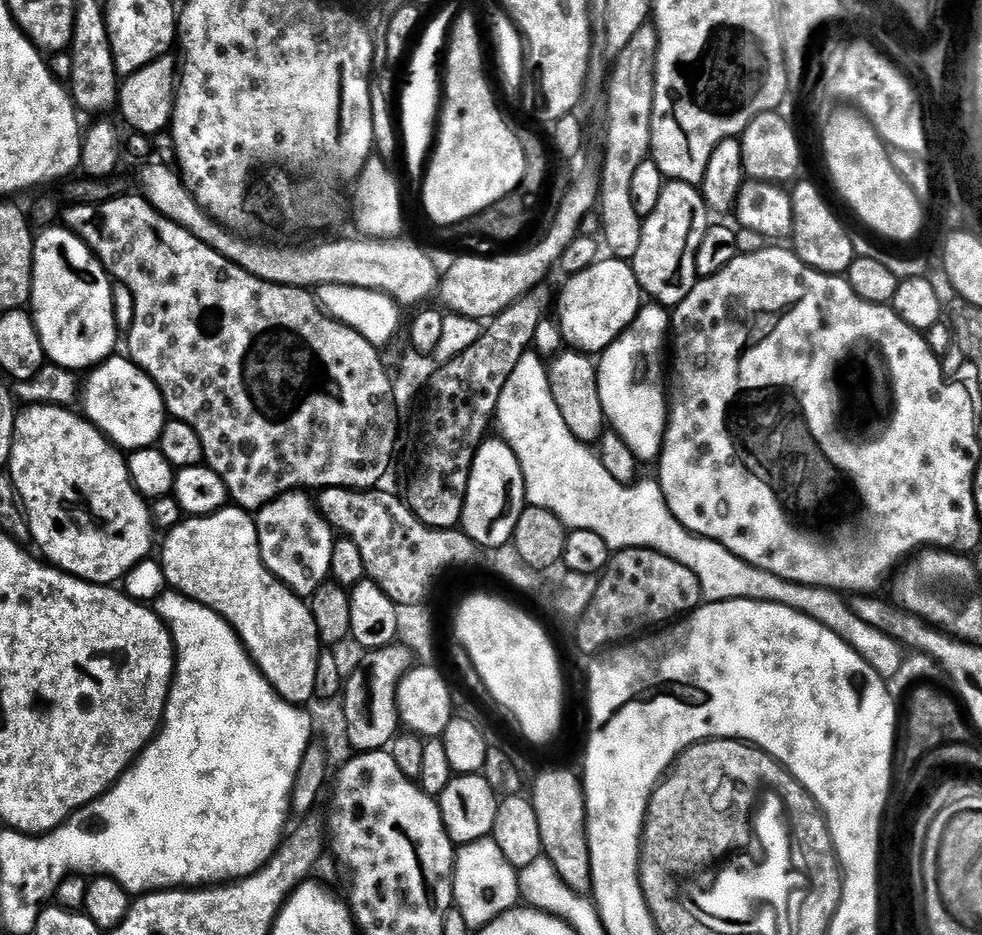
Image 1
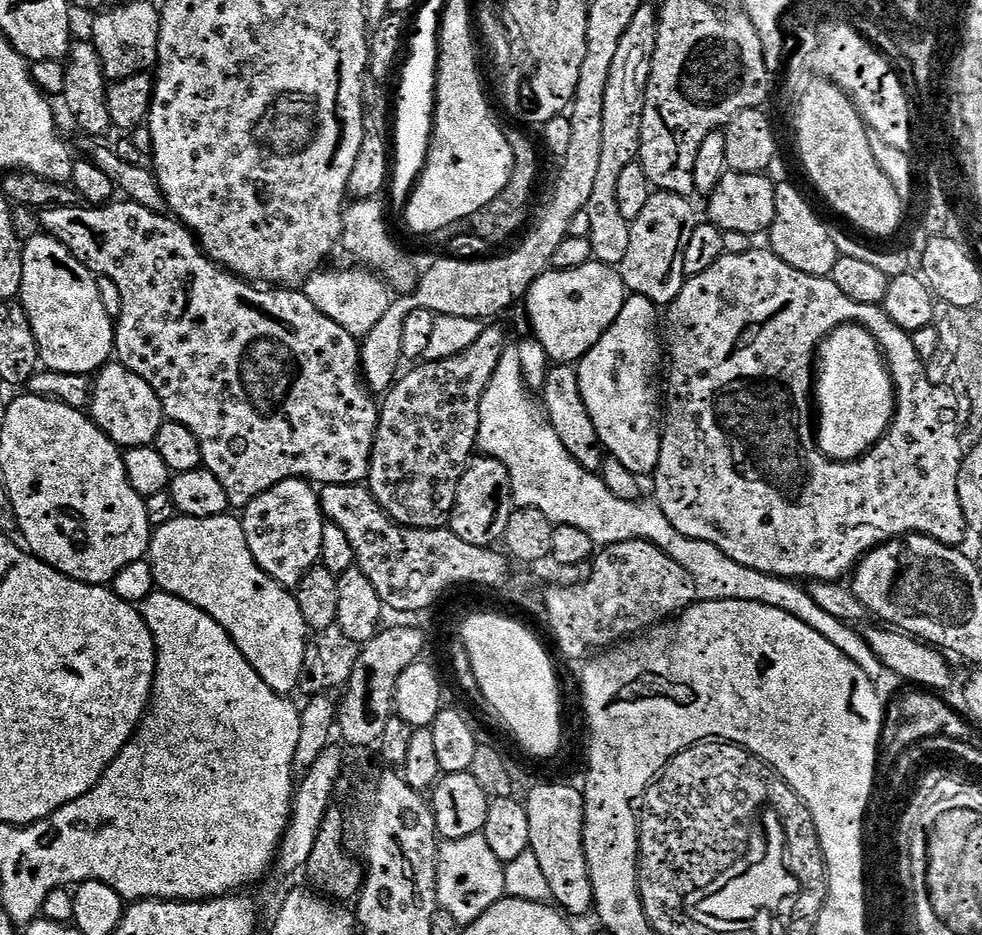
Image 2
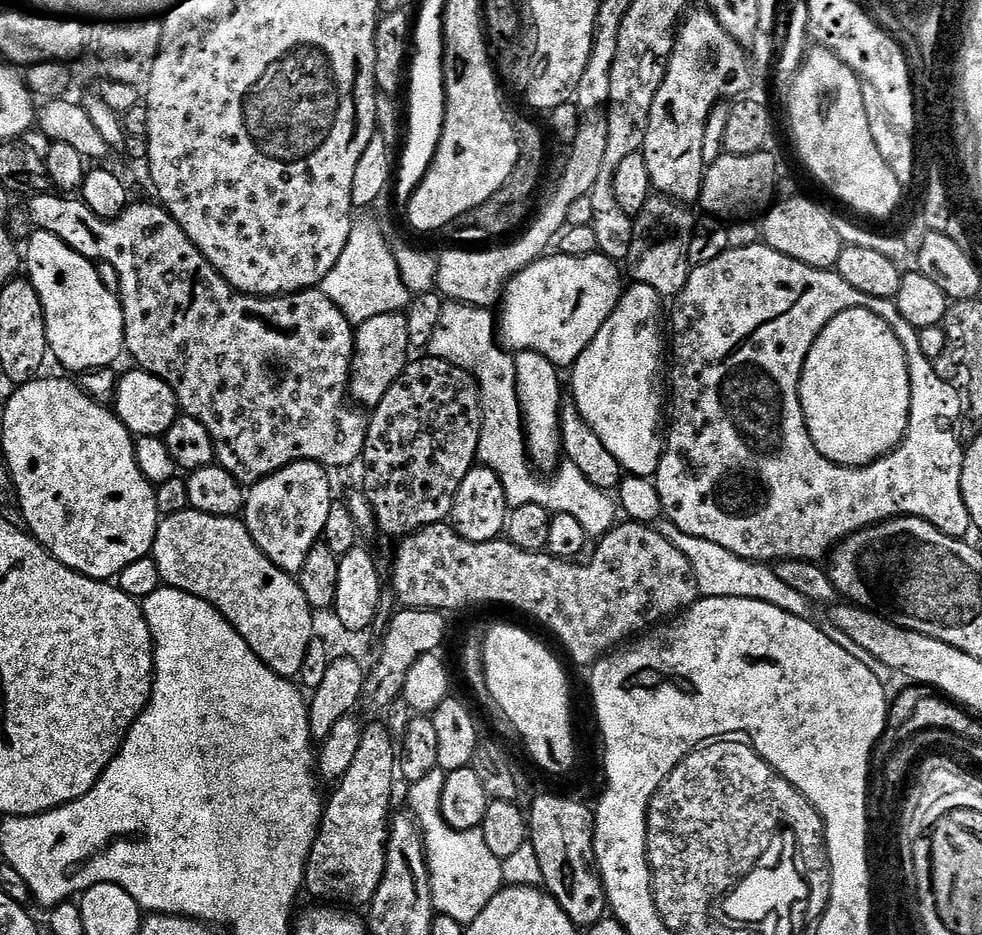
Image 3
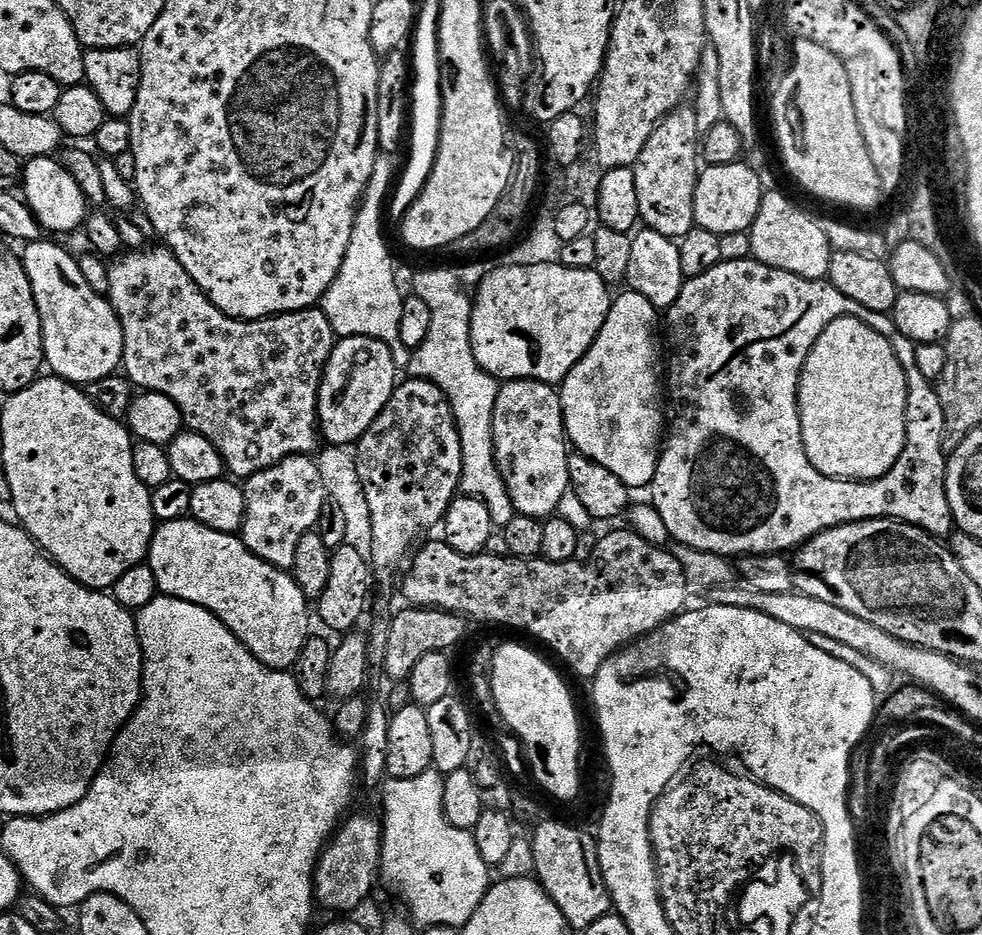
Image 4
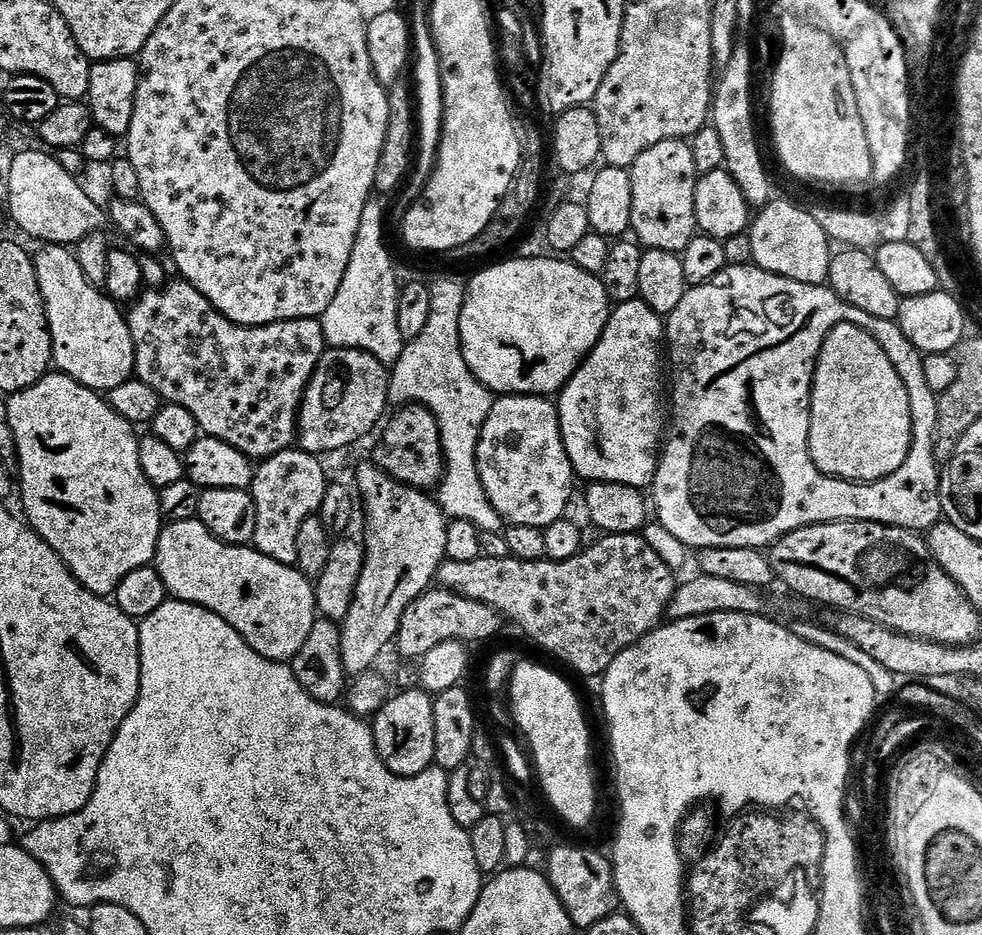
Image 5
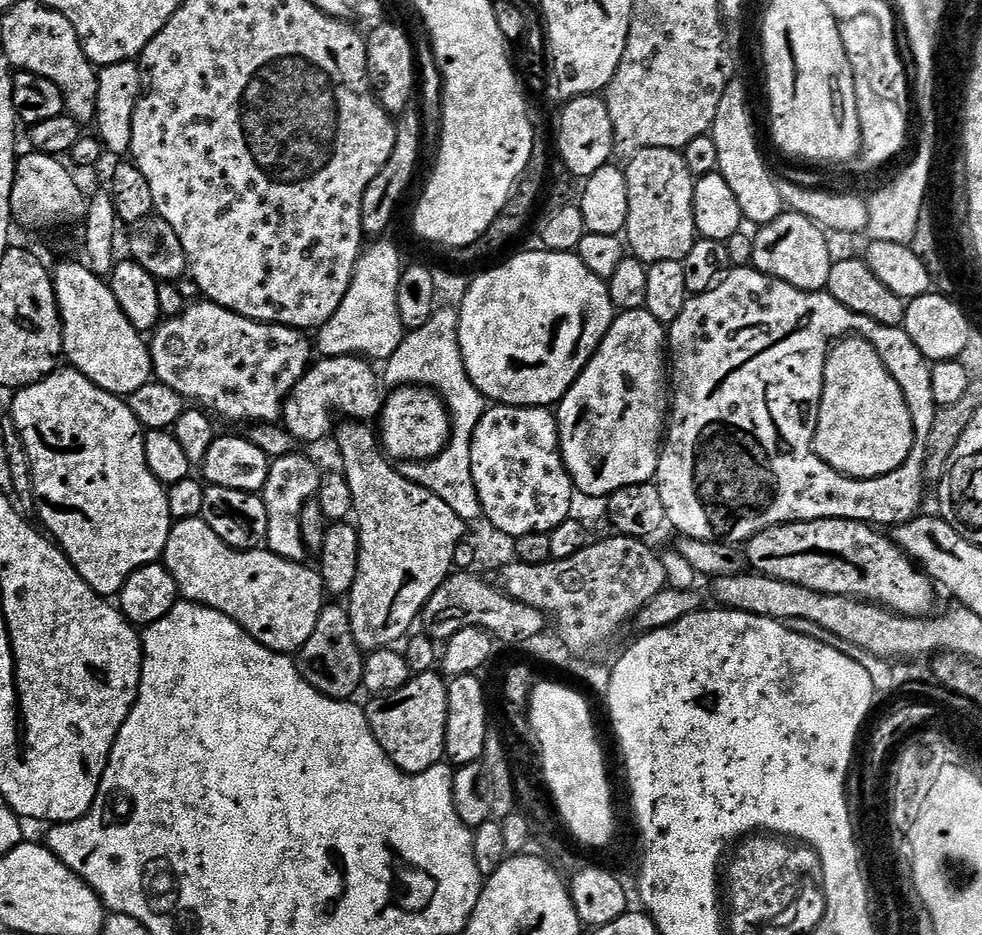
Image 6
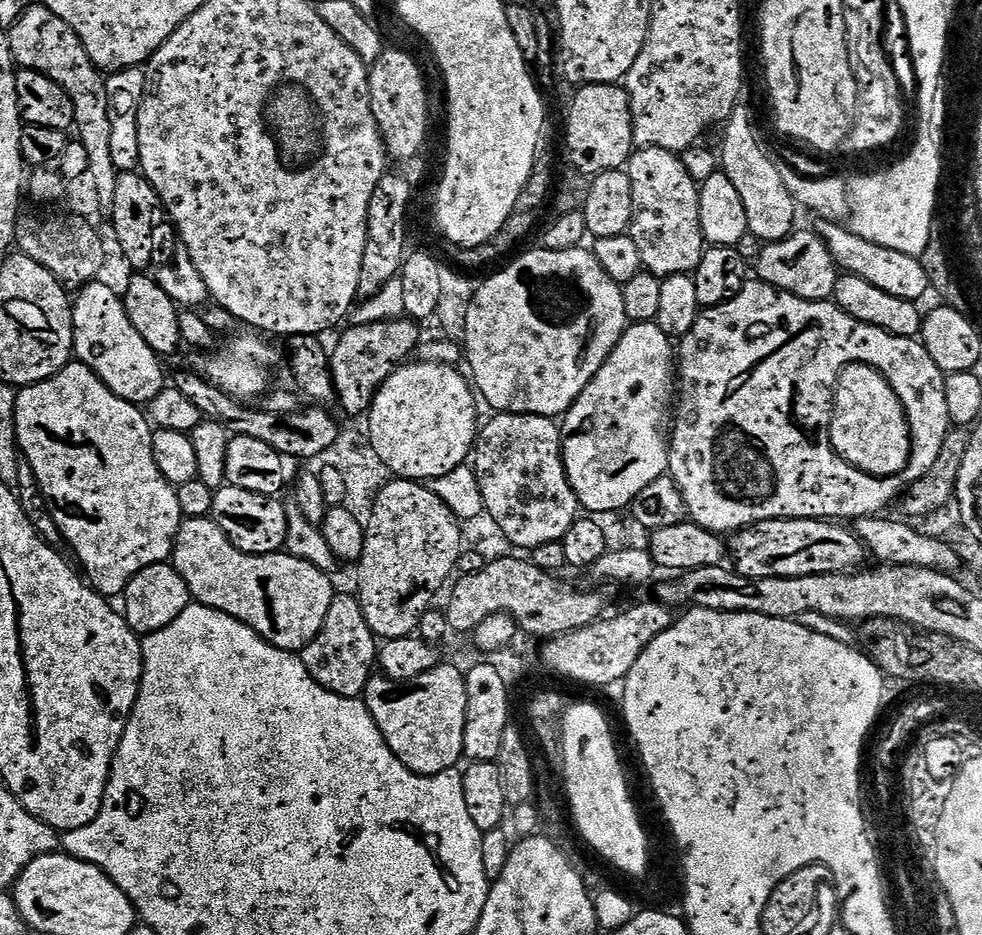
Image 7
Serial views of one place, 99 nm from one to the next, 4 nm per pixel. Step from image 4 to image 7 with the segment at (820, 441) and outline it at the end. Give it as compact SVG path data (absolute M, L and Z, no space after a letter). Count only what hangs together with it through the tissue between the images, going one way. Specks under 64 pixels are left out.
M855 363L845 365L839 369L837 376L838 380L836 382L836 390L834 392L834 406L836 410L833 412L830 424L828 426L828 438L830 440L828 441L829 447L833 452L835 452L835 454L843 458L850 465L868 474L888 475L888 460L890 460L890 458L894 458L894 456L896 456L896 452L898 452L898 446L896 446L896 432L894 432L894 430L896 430L896 424L894 424L894 418L896 418L896 414L894 414L894 408L890 406L891 400L893 400L896 395L893 394L891 387L888 385L884 377L875 369L870 368L865 364Z

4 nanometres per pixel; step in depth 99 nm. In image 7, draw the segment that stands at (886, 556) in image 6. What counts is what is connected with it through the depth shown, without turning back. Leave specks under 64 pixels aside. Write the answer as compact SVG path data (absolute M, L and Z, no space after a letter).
M823 519L810 520L760 520L739 530L733 531L727 537L728 560L731 571L740 576L750 578L792 578L798 576L821 576L827 572L846 572L860 560L862 545L851 531L846 532L836 524Z

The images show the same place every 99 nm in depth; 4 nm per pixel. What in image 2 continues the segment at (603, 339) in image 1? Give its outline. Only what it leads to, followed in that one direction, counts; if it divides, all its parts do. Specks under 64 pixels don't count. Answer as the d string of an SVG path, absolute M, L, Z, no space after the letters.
M591 262L576 269L543 272L530 286L526 297L528 320L532 323L535 343L546 350L549 361L557 365L575 365L606 334L624 306L626 289L619 271L611 264Z

